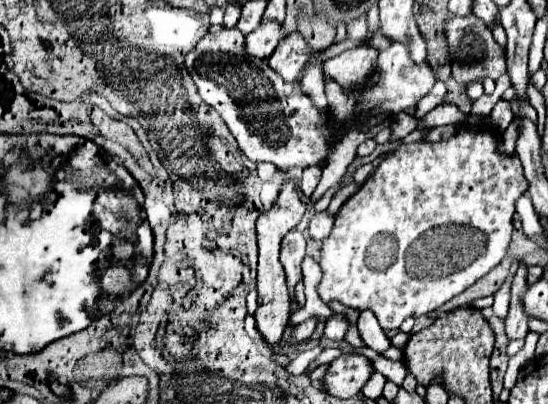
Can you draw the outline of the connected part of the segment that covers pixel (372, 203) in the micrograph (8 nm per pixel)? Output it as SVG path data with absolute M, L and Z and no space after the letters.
M462 124L456 134L448 140L440 140L440 142L412 142L412 144L402 144L392 156L384 158L382 164L378 166L378 170L374 172L374 176L370 176L354 196L348 198L348 202L340 208L340 212L336 214L336 222L334 228L330 232L330 236L322 242L322 256L320 256L320 268L322 268L322 282L318 286L318 294L324 302L330 300L338 300L348 308L354 310L372 310L380 322L380 326L384 330L390 328L400 328L400 324L406 318L418 318L424 316L428 312L438 310L442 304L446 304L450 298L458 296L460 292L464 292L468 286L472 286L478 278L482 278L484 274L488 274L496 264L500 264L500 260L506 256L508 244L510 244L510 236L514 232L514 224L512 224L512 216L516 212L514 204L516 200L528 190L526 184L526 176L522 170L522 162L518 160L518 154L502 154L498 150L500 144L500 134L498 130L486 128L486 126L466 126Z

